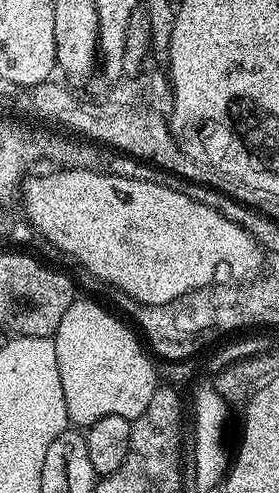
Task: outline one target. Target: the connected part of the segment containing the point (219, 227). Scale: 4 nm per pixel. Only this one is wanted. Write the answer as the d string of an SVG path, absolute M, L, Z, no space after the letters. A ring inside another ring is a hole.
M71 169L26 179L21 202L24 215L38 236L41 234L51 246L78 259L95 278L130 295L127 297L136 304L157 307L171 303L201 287L216 284L221 270L229 271L228 278L233 281L252 280L262 270L263 248L254 235L235 225L235 221L227 221L211 205L191 201L184 193L167 189L167 185Z

